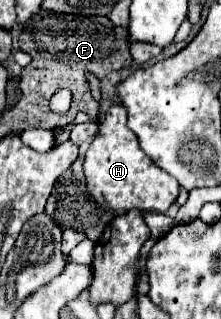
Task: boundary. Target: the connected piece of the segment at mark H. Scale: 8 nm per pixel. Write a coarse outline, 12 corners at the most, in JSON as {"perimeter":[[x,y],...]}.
{"perimeter":[[107,110],[85,154],[93,200],[113,216],[167,212],[179,194]]}

